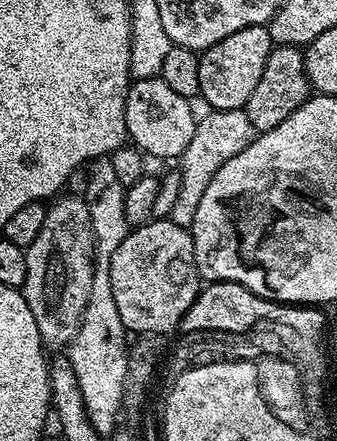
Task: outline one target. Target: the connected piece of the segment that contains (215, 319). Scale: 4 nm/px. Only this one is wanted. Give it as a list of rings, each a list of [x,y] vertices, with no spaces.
[[[229,280],[212,282],[201,291],[190,310],[180,319],[180,328],[185,333],[228,331],[246,332],[258,322],[286,322],[286,326],[294,326],[300,332],[307,333],[310,326],[311,309],[306,306],[293,306],[266,296],[259,296],[246,286],[235,284]]]

